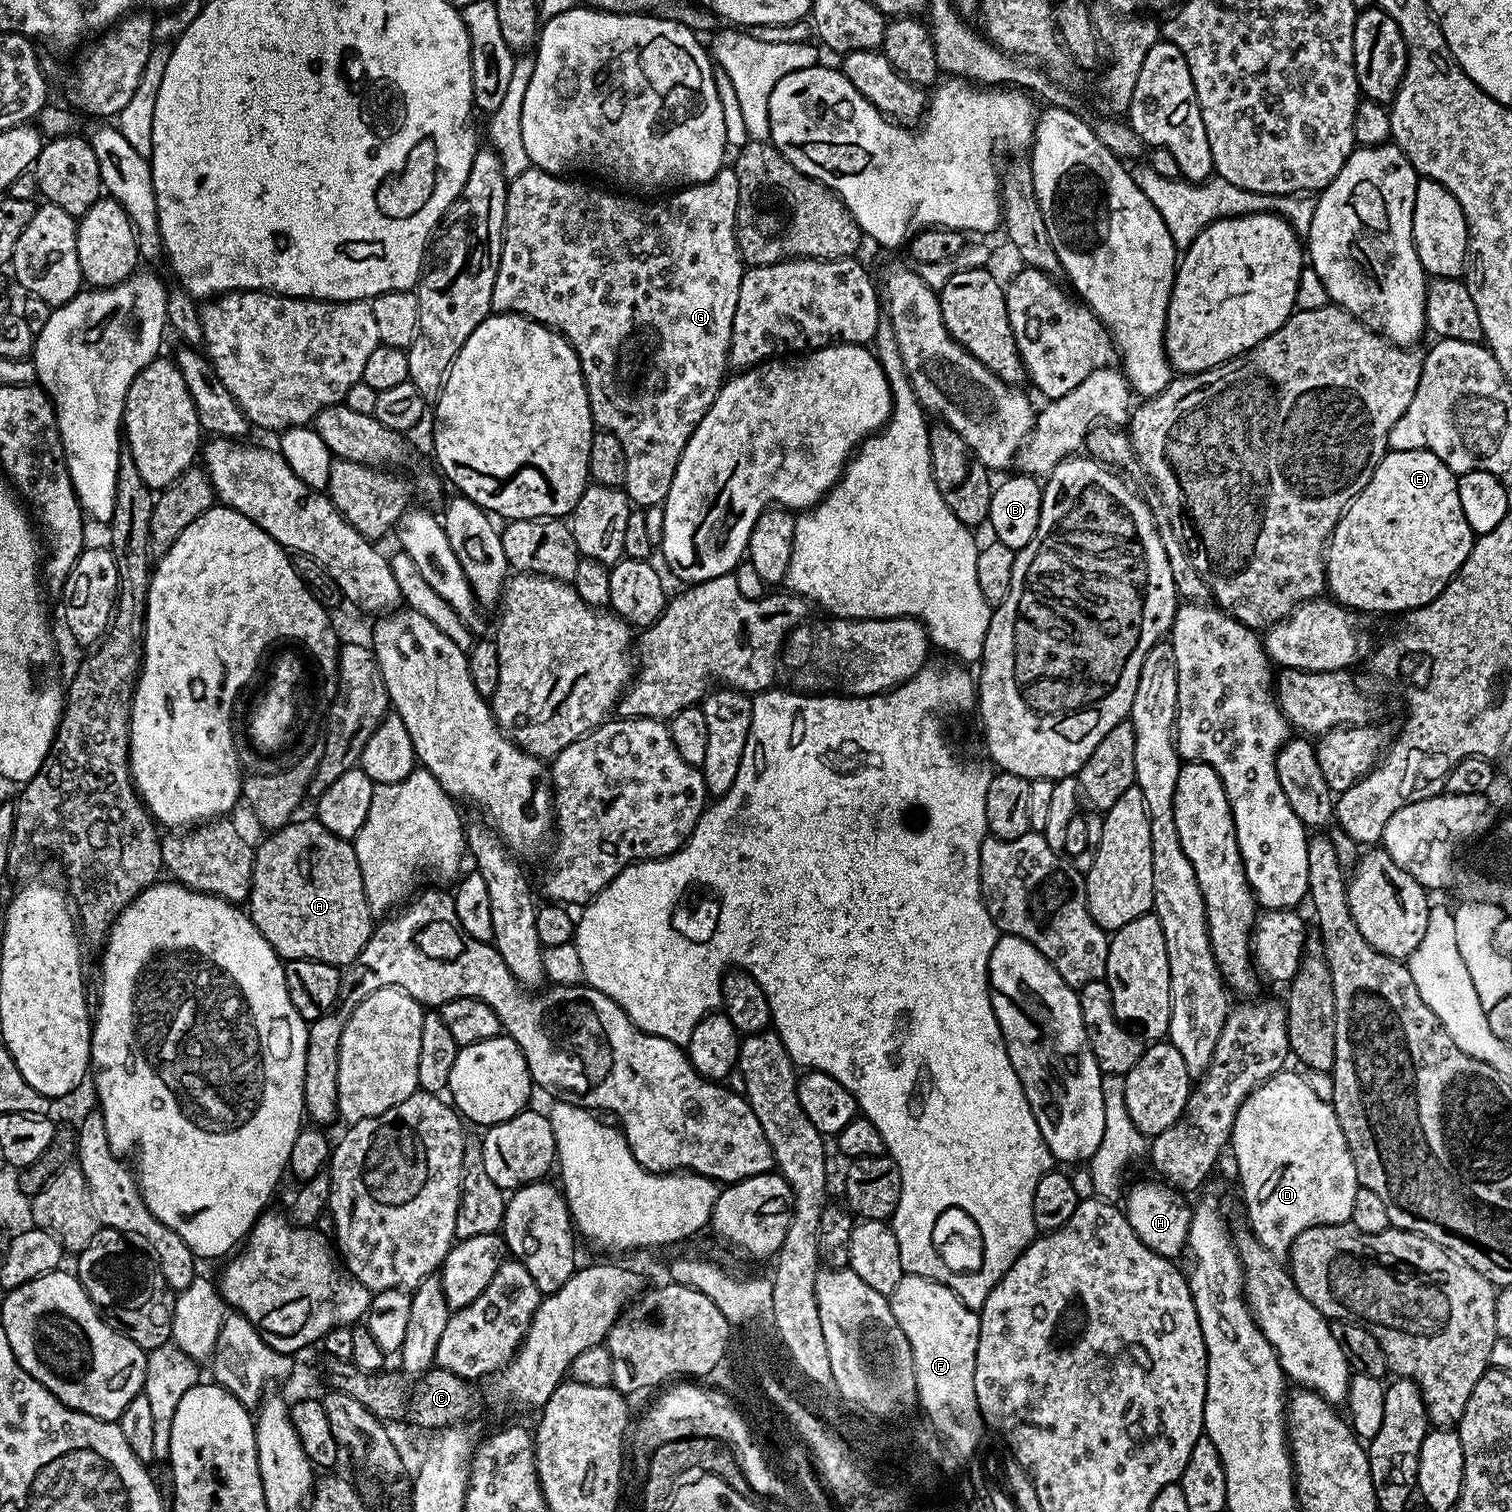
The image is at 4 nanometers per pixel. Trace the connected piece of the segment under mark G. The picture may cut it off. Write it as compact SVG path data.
M725 166L718 174L714 174L714 178L701 184L685 186L675 194L669 195L672 197L669 198L668 204L641 203L639 199L629 198L615 191L603 192L600 188L591 188L590 185L579 184L576 180L579 179L565 178L560 174L529 167L509 183L504 219L504 245L500 251L500 261L494 278L492 312L527 316L529 320L537 320L539 324L561 333L571 344L584 375L592 423L597 429L612 432L618 438L618 442L622 442L622 450L626 450L626 482L623 489L633 505L645 509L655 504L663 504L667 498L676 473L676 463L682 458L682 450L686 450L706 410L710 410L730 366L728 351L734 326L734 310L738 306L738 290L742 286L742 278L746 271L746 265L740 258L740 247L736 244L738 174L735 167Z

